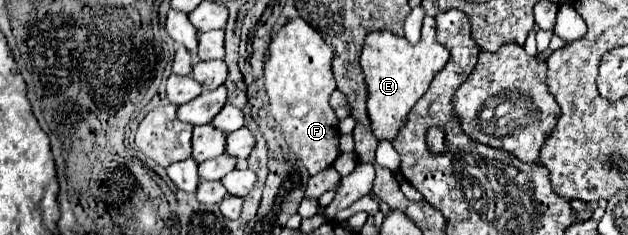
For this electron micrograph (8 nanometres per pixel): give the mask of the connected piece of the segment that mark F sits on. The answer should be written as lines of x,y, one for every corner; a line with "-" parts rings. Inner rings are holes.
301,17
289,19
273,35
269,43
269,57
265,61
263,79
269,95
269,111
281,125
289,149
311,175
327,169
339,155
339,119
329,107
329,95
335,91
331,61
331,47

